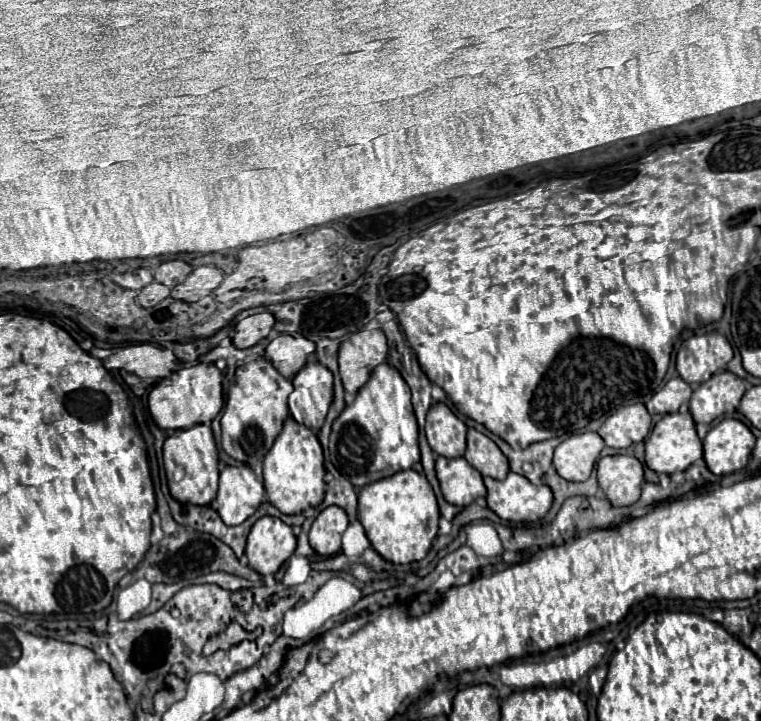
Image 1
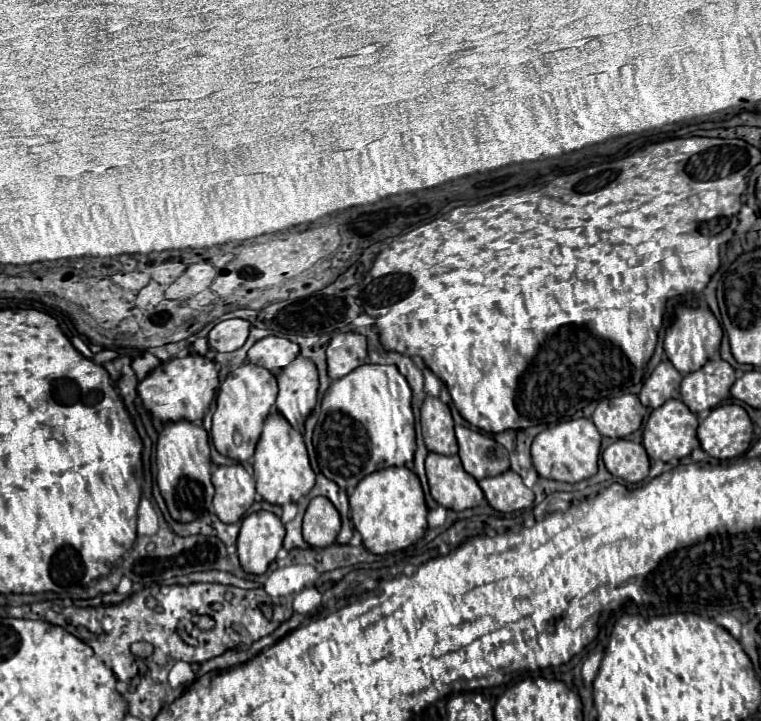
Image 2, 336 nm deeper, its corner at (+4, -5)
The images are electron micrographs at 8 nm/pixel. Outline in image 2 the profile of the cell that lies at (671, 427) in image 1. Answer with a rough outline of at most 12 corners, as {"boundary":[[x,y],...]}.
{"boundary":[[681,400],[649,414],[643,446],[671,462],[699,448],[697,416]]}

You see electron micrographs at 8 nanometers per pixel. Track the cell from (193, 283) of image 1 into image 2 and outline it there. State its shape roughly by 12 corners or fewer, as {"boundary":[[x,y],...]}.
{"boundary":[[209,262],[191,264],[165,298],[189,300],[217,276]]}

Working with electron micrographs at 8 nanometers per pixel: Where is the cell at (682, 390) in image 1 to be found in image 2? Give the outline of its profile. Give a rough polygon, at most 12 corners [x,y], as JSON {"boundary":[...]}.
{"boundary":[[663,360],[645,380],[639,398],[657,408],[675,396],[681,374]]}

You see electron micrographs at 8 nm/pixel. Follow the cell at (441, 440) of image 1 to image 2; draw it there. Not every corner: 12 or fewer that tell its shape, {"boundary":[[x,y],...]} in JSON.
{"boundary":[[435,396],[421,406],[427,450],[457,454],[451,410]]}

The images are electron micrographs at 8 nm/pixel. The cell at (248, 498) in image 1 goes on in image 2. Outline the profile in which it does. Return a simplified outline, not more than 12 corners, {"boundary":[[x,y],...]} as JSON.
{"boundary":[[241,464],[213,472],[213,506],[227,524],[241,520],[255,498]]}

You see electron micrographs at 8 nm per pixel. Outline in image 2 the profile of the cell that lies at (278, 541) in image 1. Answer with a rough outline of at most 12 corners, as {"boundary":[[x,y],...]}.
{"boundary":[[273,512],[245,516],[237,538],[241,568],[265,574],[285,526]]}

